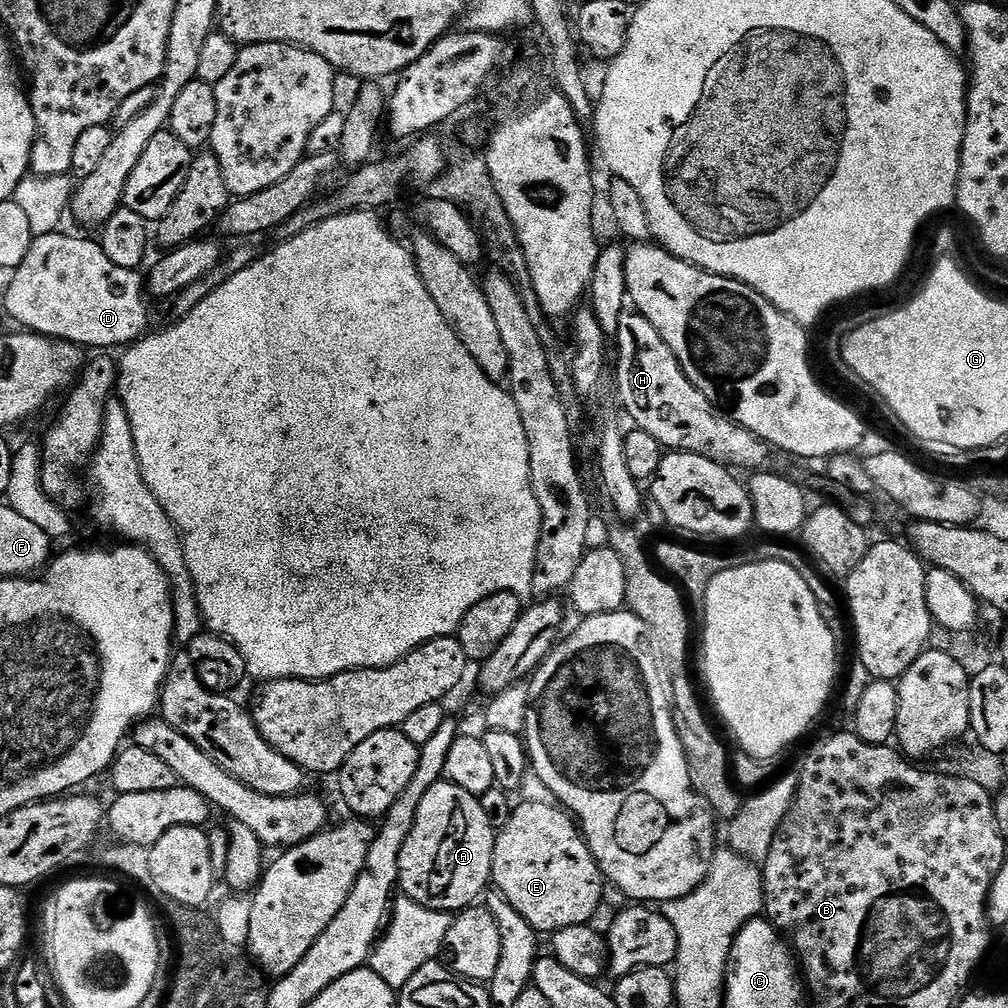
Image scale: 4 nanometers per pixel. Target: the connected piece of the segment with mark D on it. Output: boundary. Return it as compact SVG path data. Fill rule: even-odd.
M57 230L35 237L29 252L11 273L12 281L4 292L4 308L20 323L21 329L33 334L67 340L85 349L112 350L119 344L131 345L149 331L146 280L137 269L123 269L110 262L95 239L83 240L80 236L63 236Z

